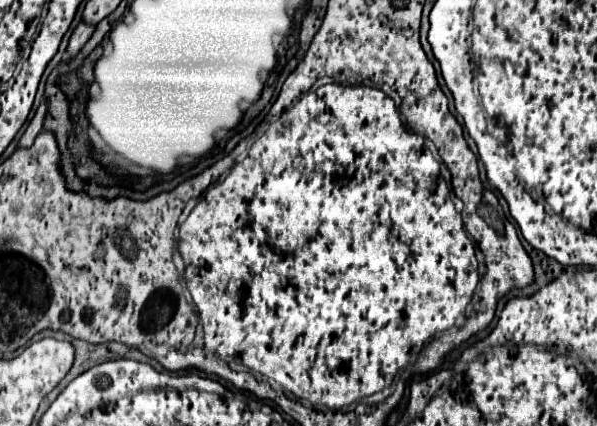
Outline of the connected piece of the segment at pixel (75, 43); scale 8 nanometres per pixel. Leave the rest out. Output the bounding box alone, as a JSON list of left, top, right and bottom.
[67,23,95,59]

